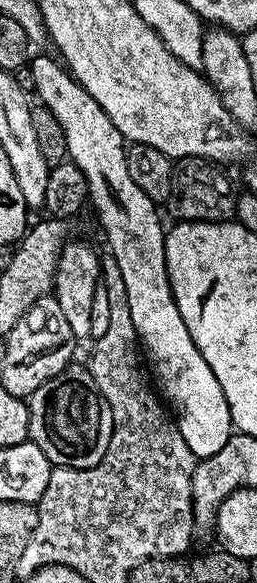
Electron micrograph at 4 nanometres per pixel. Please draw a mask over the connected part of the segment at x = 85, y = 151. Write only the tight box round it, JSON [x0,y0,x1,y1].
[32,55,235,461]

